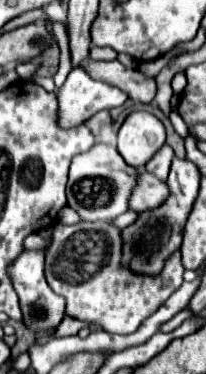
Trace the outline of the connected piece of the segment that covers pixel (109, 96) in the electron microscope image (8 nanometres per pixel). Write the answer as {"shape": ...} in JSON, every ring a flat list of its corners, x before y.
{"shape":[[77,66,67,76,67,82,57,90,57,124,61,128,79,126,99,110,123,106,127,98,129,96,123,90,89,78,89,74]]}

